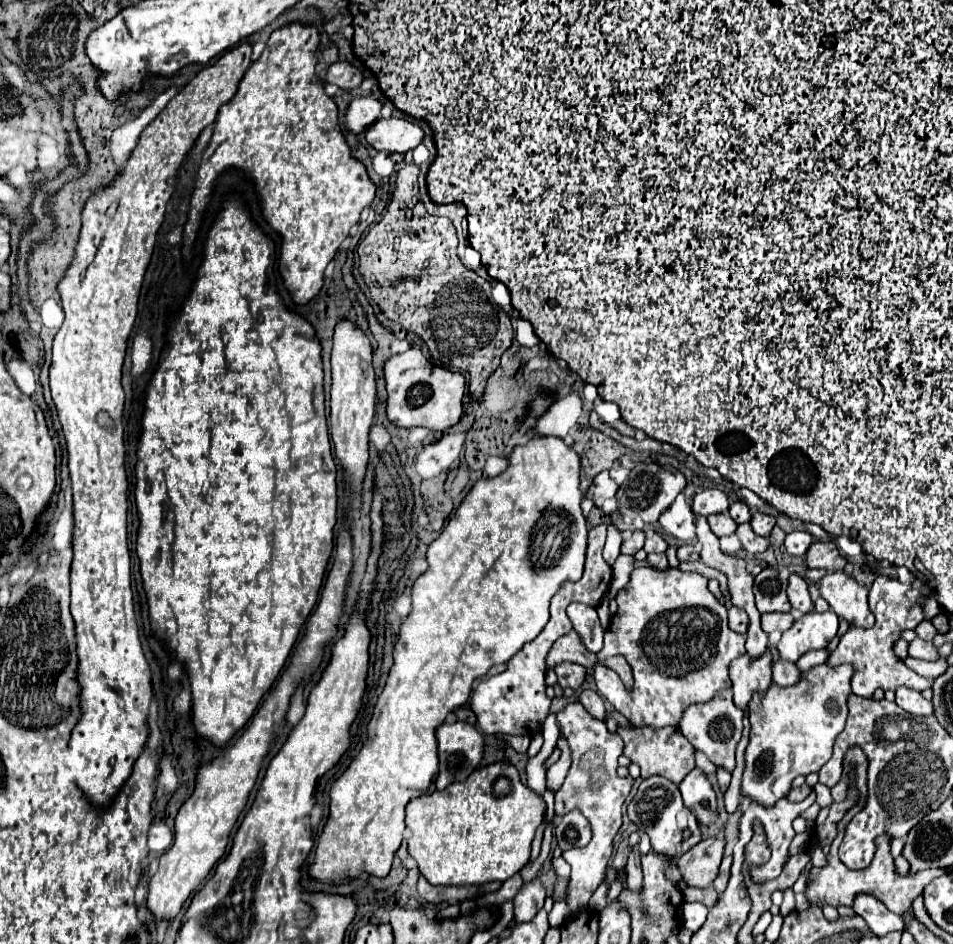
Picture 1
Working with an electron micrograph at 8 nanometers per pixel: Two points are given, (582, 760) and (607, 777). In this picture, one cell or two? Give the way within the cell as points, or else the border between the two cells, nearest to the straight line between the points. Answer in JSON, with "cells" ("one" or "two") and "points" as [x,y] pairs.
{"cells":"one","points":[[594,773]]}

